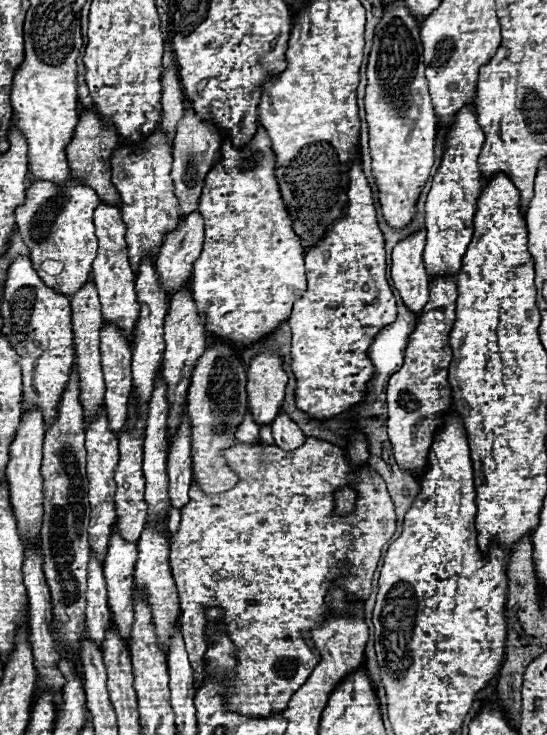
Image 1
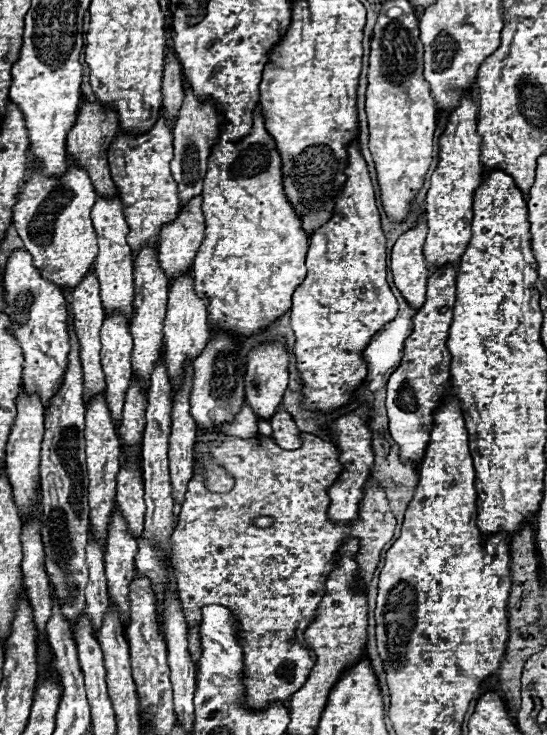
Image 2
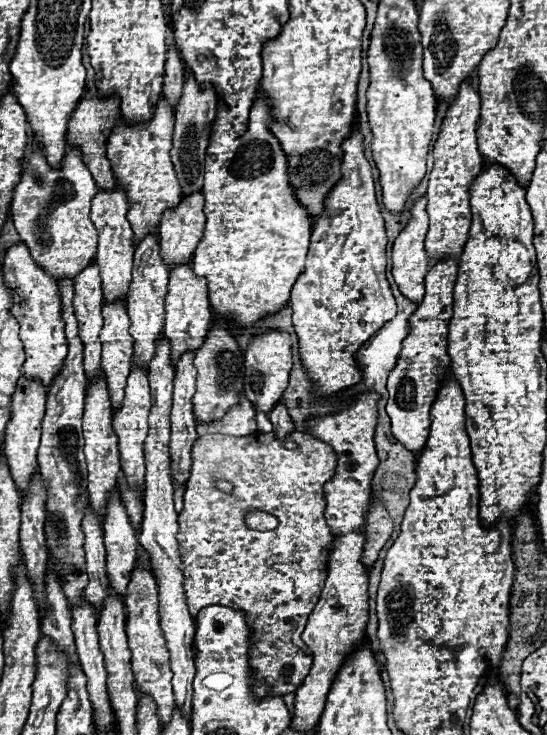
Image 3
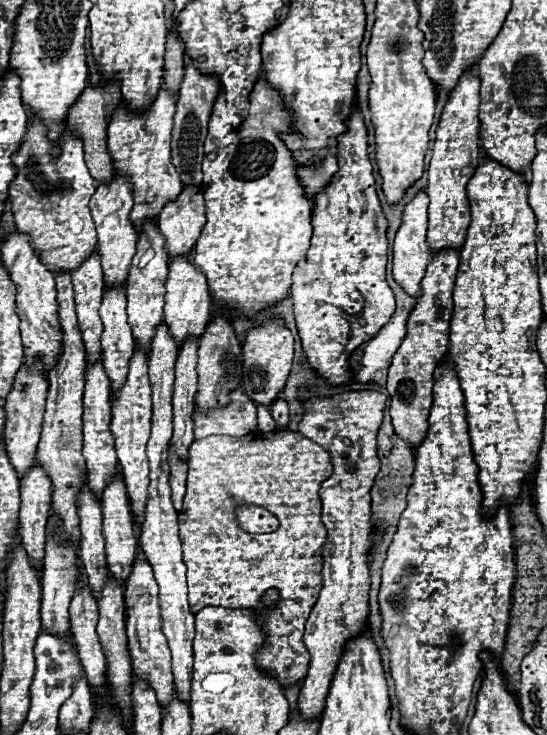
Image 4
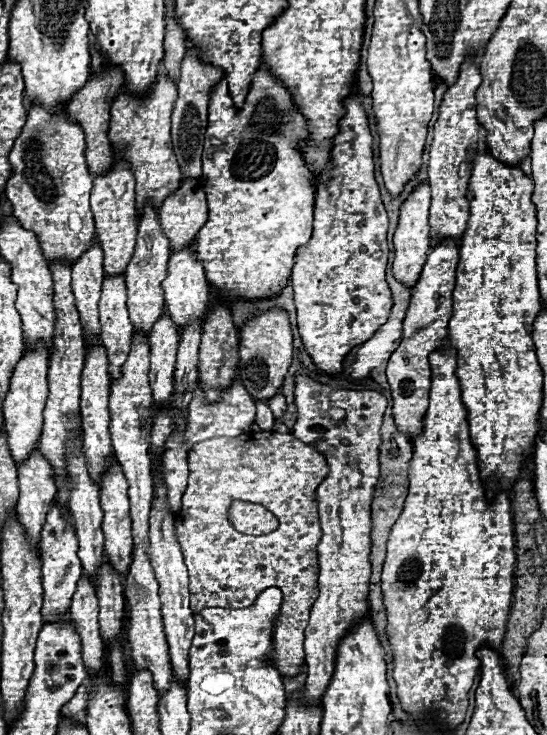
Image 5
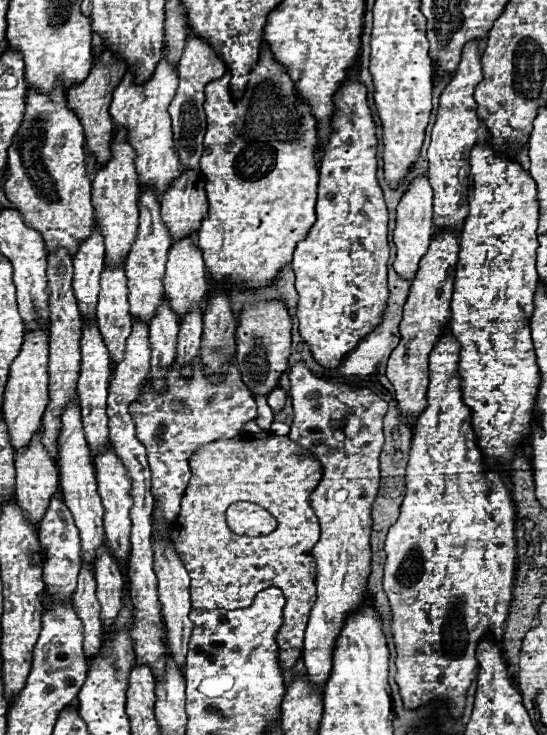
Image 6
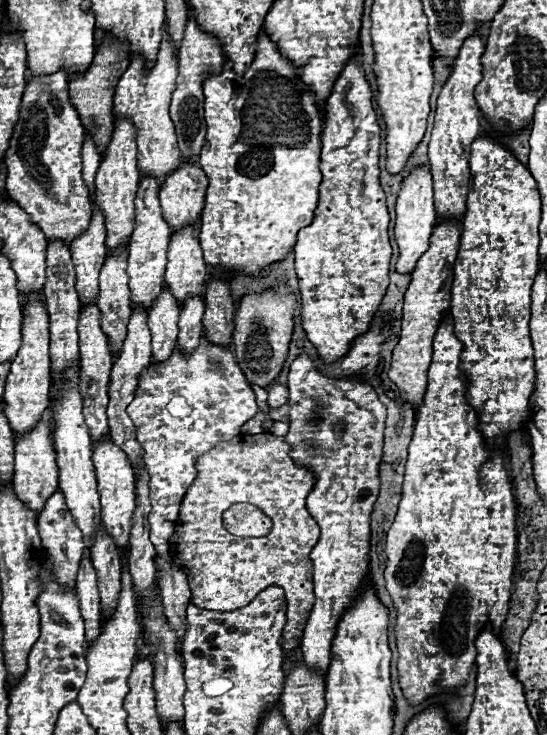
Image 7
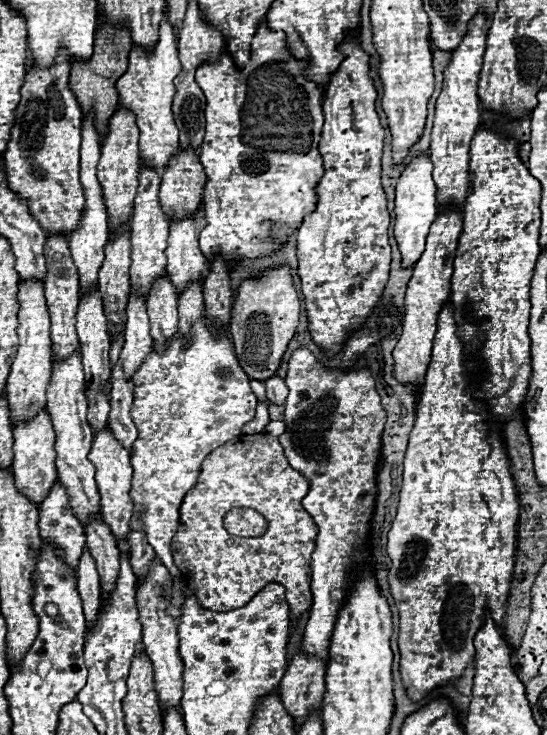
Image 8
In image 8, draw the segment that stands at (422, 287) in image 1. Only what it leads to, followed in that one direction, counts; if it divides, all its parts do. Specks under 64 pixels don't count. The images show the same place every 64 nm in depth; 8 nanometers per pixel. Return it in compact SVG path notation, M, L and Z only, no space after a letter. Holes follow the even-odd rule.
M418 156L414 158L404 174L400 176L396 184L396 226L394 226L394 238L398 242L398 248L402 252L402 268L410 268L418 262L426 248L426 236L430 230L430 224L438 216L438 204L436 204L436 186L432 180L432 160L430 156Z

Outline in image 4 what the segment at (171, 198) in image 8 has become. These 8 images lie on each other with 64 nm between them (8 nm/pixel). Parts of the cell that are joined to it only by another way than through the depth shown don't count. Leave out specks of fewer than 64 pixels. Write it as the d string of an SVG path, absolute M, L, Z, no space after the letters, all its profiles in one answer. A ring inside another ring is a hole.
M184 188L178 200L168 202L158 216L158 230L166 238L168 258L186 256L206 224L202 188Z

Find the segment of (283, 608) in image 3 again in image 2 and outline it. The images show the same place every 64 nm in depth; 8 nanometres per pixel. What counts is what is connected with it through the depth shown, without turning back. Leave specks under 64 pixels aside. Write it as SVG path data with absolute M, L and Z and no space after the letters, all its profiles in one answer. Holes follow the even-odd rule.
M301 433L301 448L297 450L282 450L274 444L272 438L256 436L250 440L226 436L226 440L212 448L210 458L216 460L220 466L228 470L228 474L236 480L234 488L226 494L214 494L204 488L204 476L200 466L194 466L194 476L188 482L186 502L182 504L180 522L174 528L170 542L172 542L172 568L176 572L176 586L178 596L182 602L182 610L188 622L188 648L194 664L200 658L200 622L202 614L200 608L208 604L226 606L238 616L238 640L242 640L244 648L244 670L242 670L242 684L246 688L246 696L242 698L244 708L266 708L266 704L282 704L288 700L310 674L314 668L314 654L306 648L302 640L310 620L314 620L314 612L324 596L326 580L334 568L334 556L338 556L338 548L348 538L356 538L360 544L358 548L358 580L362 580L362 588L366 590L372 574L380 562L380 550L386 542L392 540L396 520L390 512L390 504L386 500L386 492L374 478L368 478L364 484L364 500L360 502L360 514L354 524L334 524L328 518L330 496L328 488L340 478L342 464L340 452L332 442L324 442L312 434ZM270 516L272 526L262 530L254 524L256 518Z

